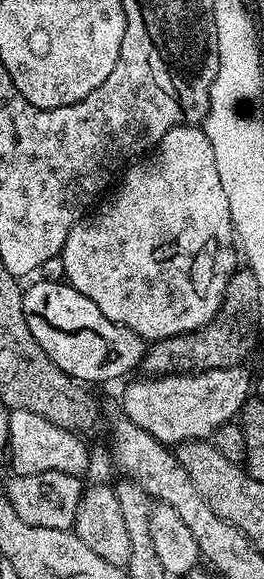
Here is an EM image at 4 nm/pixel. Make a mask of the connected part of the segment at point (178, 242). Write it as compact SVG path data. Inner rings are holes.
M185 125L170 129L166 137L162 137L159 147L135 160L123 172L122 178L115 184L111 194L99 205L93 206L84 218L79 219L74 229L70 229L70 237L66 237L66 245L62 252L65 263L64 279L71 283L74 289L78 289L78 293L90 297L90 301L94 301L94 305L98 305L98 309L102 309L102 313L110 317L110 321L138 333L145 341L168 339L172 335L185 335L205 327L219 313L224 303L226 285L238 269L236 255L238 259L238 243L234 238L230 201L226 201L226 192L222 190L222 181L218 178L218 165L214 165L214 149L210 145L210 137L206 137L204 128L200 125Z

